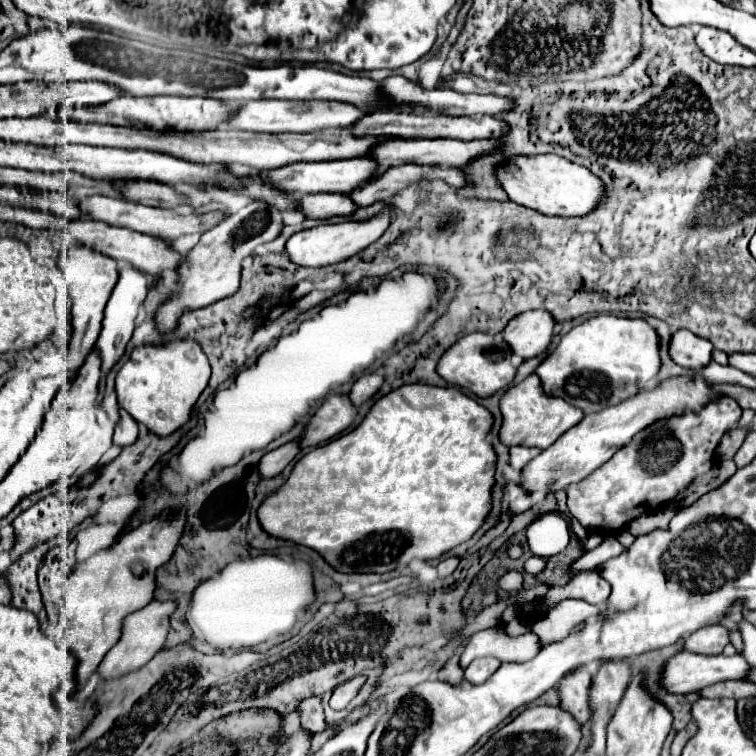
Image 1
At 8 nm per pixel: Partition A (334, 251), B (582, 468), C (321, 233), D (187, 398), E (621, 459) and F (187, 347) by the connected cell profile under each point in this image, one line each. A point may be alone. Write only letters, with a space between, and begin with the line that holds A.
A C
B
D F
E

